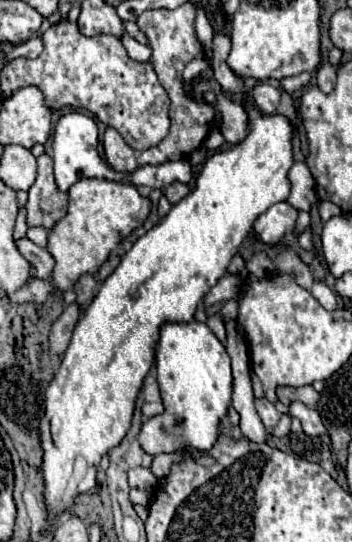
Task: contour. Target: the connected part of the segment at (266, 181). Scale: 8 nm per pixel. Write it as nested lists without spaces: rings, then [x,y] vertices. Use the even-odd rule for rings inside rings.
[[[246,107],[246,113],[250,117],[248,137],[240,145],[212,155],[202,173],[196,177],[194,191],[174,205],[158,225],[146,231],[132,245],[132,249],[122,255],[120,265],[104,281],[98,295],[78,321],[60,369],[46,387],[46,417],[52,425],[52,439],[46,443],[42,439],[42,473],[50,521],[56,521],[62,511],[74,503],[76,495],[96,485],[96,469],[100,459],[126,437],[136,407],[136,397],[154,363],[162,325],[188,323],[194,319],[196,307],[226,273],[230,259],[236,255],[258,215],[262,215],[268,207],[286,201],[290,195],[288,171],[294,163],[290,123],[282,115],[264,115],[254,107]]]

